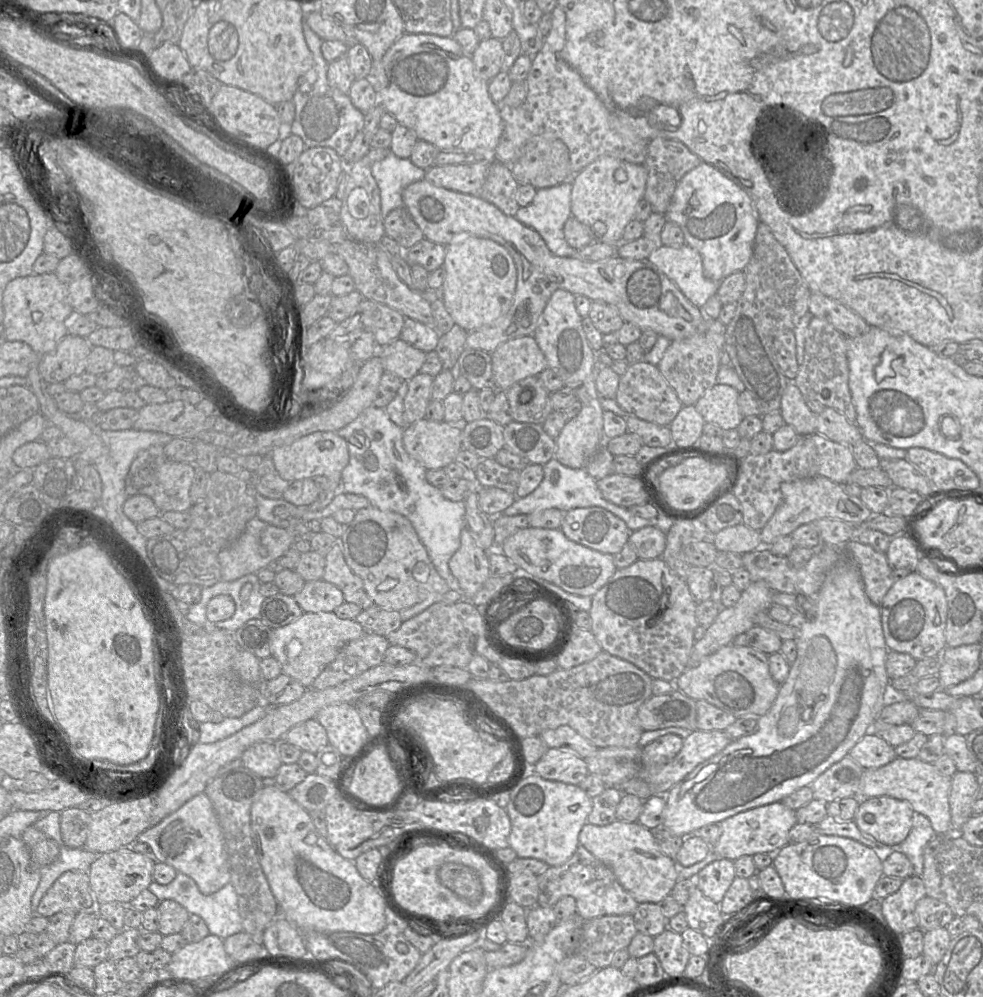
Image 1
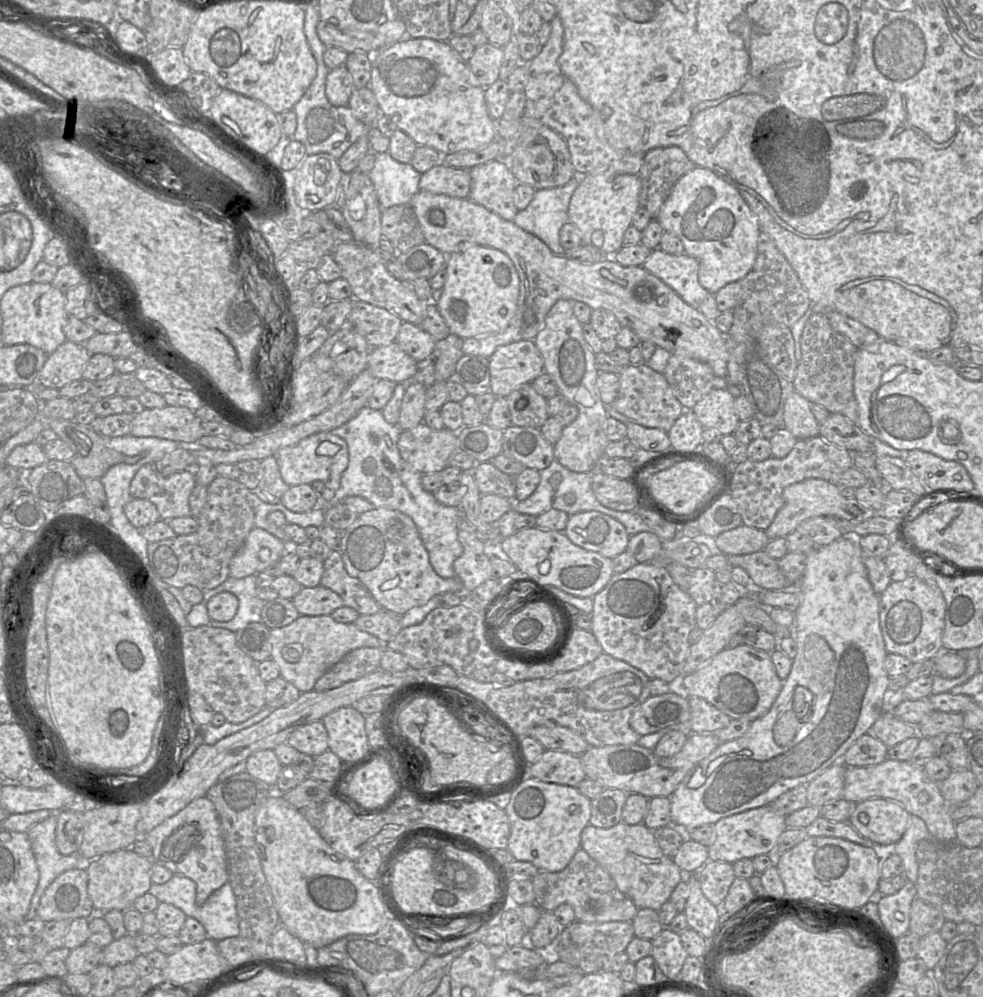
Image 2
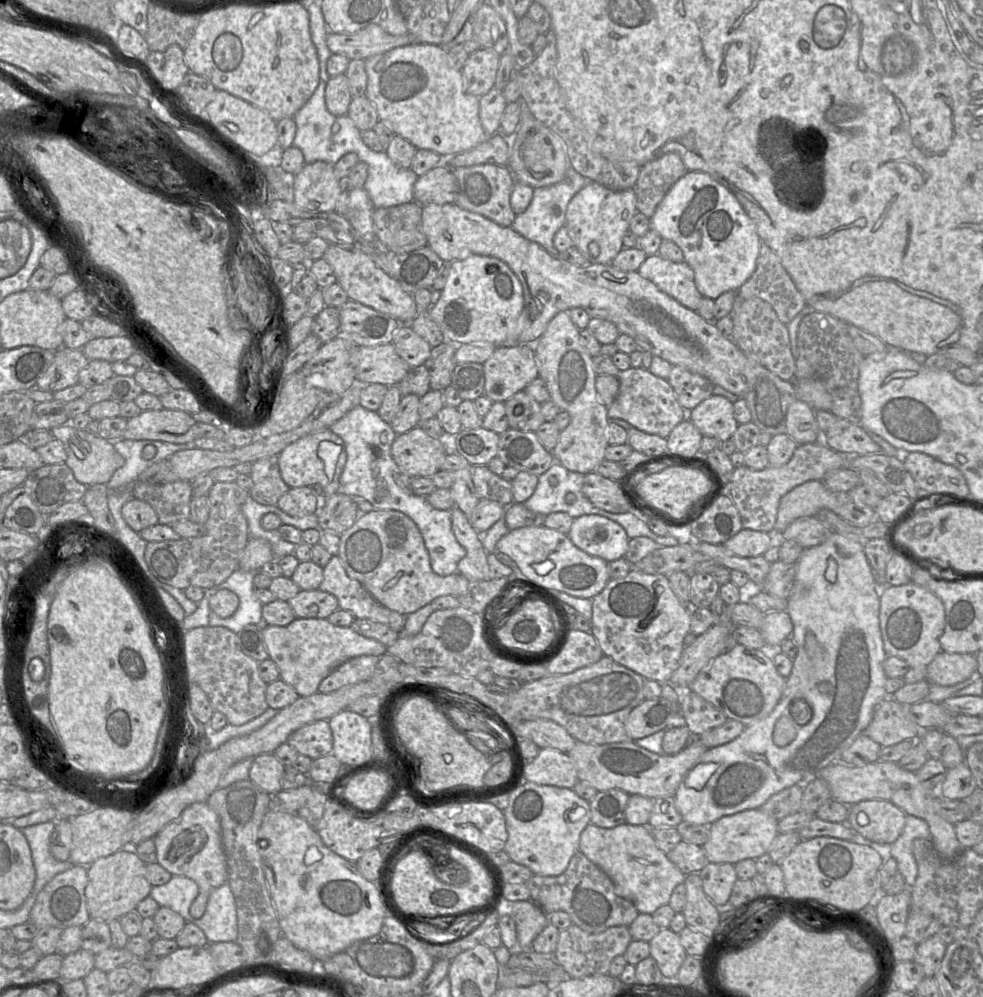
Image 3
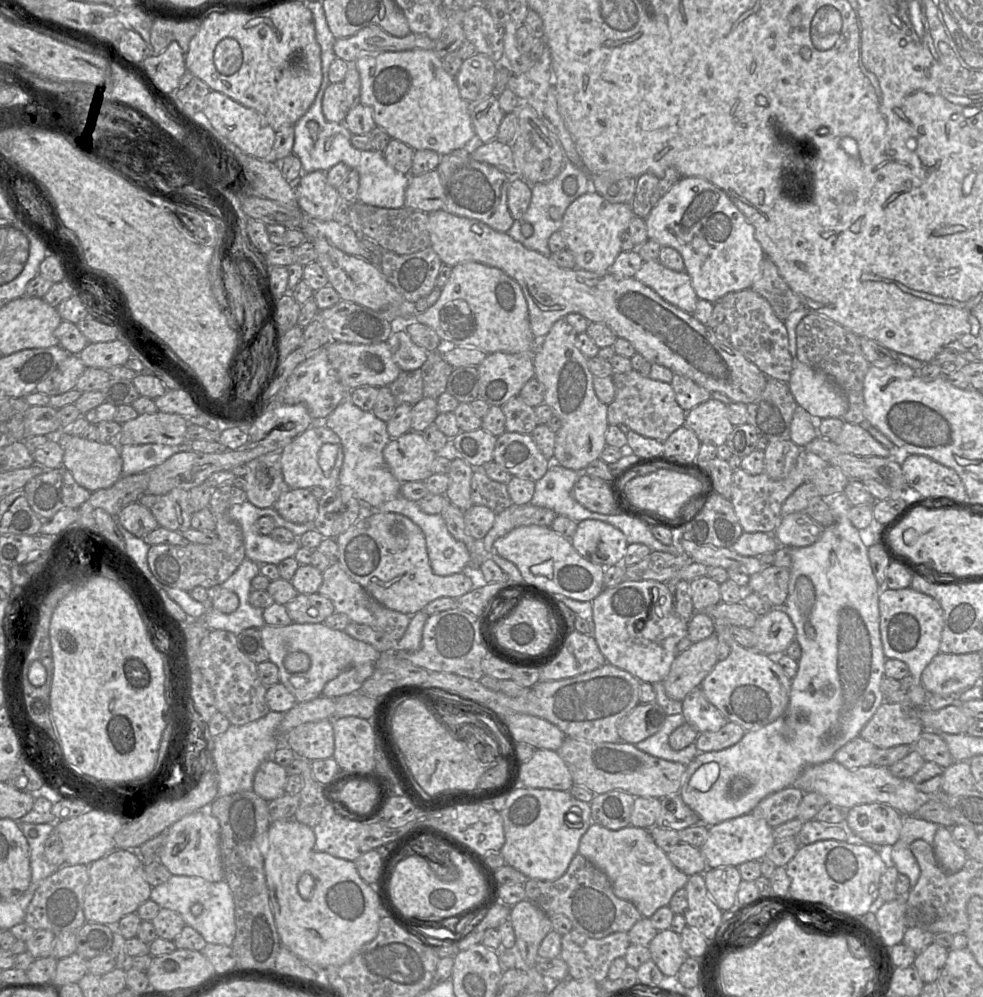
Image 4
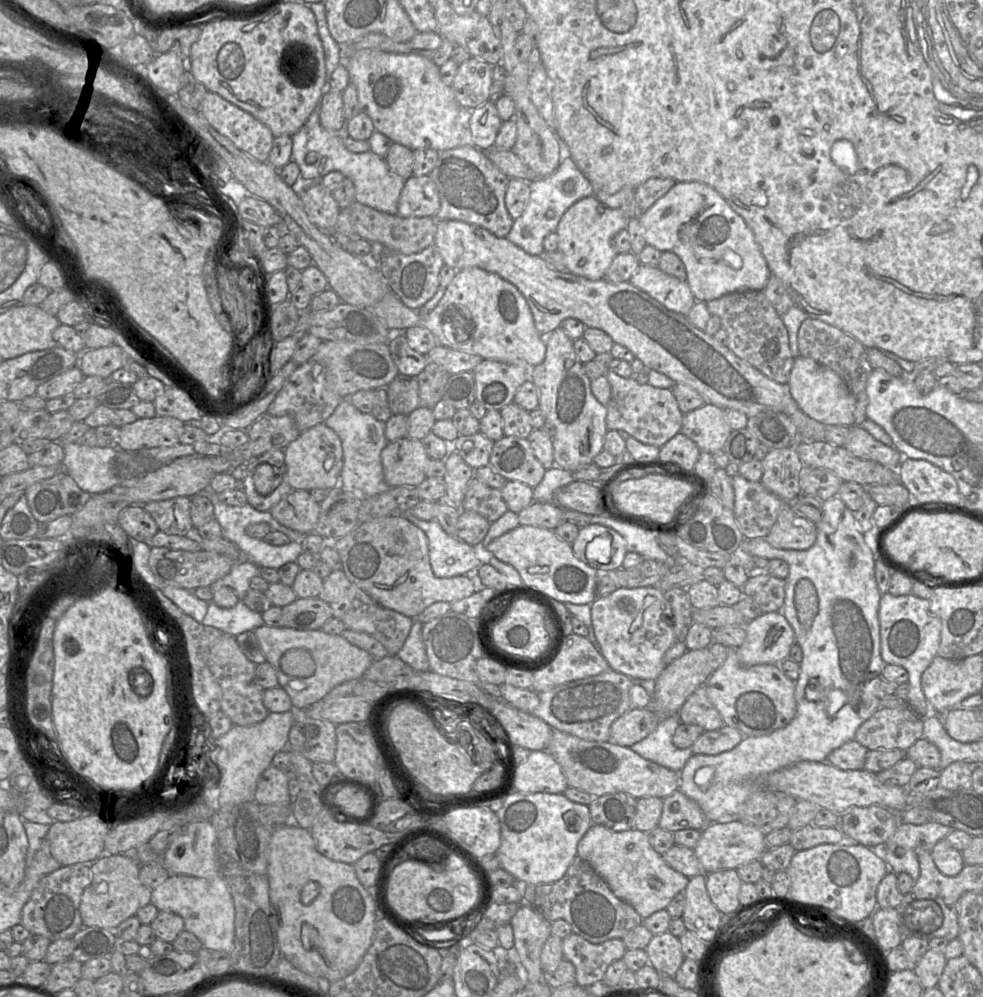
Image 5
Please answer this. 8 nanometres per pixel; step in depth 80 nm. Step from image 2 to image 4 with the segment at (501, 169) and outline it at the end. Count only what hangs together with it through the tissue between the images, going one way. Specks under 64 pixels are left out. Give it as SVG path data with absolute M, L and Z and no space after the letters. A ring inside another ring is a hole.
M456 150L441 156L436 170L444 188L444 211L481 221L498 232L509 230L514 221L507 204L511 176L494 166L472 159L466 150Z

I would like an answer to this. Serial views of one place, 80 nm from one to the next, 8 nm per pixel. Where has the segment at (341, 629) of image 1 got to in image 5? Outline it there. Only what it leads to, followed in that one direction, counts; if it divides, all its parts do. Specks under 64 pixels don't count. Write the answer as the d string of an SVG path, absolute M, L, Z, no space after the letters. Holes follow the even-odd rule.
M264 624L254 633L266 661L276 671L278 686L288 694L294 709L306 709L324 698L335 686L349 680L359 680L374 660L366 650L353 645L340 634L328 634L321 629L300 631L289 627L269 627Z

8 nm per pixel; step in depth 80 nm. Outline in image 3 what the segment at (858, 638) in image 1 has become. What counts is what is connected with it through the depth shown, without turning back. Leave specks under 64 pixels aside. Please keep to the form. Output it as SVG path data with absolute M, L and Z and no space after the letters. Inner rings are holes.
M832 533L823 543L810 548L804 548L795 564L796 575L791 594L787 599L786 612L789 614L793 624L791 638L795 642L798 652L793 660L792 671L786 678L785 688L781 699L768 716L756 723L746 726L739 737L729 743L708 748L706 752L686 772L674 795L675 807L681 814L683 823L685 825L711 825L713 822L724 816L732 815L745 810L758 809L770 797L781 792L782 790L794 785L804 785L809 779L817 777L817 774L821 769L836 761L839 761L839 757L842 752L848 748L859 735L864 733L873 718L876 707L889 697L885 689L887 676L884 672L884 662L887 658L887 655L884 650L879 620L880 589L877 586L877 576L873 572L865 555L864 541L858 537L847 537L842 534ZM829 558L833 558L837 563L837 577L836 581L833 583L829 582L825 578L825 572L828 567ZM794 699L805 700L812 710L812 717L810 717L810 714L806 714L804 717L808 718L808 723L799 727L796 738L789 745L785 747L778 747L774 744L772 739L774 726L777 720L783 715L784 711L790 710L790 704Z

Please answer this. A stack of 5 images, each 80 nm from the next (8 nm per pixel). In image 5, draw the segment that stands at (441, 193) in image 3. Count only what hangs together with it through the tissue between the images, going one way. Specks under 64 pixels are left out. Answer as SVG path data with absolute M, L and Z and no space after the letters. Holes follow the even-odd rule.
M428 175L409 177L399 196L400 217L434 217L440 208L435 184Z

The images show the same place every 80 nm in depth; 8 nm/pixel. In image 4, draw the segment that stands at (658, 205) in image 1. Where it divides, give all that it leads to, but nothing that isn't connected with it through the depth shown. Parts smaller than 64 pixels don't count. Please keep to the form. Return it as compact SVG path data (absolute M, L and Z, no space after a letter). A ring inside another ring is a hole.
M673 167L666 169L663 177L644 173L637 178L636 188L631 207L635 215L645 219L658 200L682 176Z

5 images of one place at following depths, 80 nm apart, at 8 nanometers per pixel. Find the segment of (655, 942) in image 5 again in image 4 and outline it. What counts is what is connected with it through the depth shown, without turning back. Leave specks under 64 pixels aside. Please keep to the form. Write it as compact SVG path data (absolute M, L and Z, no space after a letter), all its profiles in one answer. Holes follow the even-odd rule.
M671 929L658 931L648 945L651 959L667 981L675 981L677 973L688 957L681 945L680 934Z

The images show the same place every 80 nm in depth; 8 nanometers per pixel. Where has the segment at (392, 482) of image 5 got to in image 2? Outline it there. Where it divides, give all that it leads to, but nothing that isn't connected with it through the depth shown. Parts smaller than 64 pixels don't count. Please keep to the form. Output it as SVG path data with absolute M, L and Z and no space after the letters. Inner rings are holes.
M423 422L414 428L401 432L397 443L398 451L404 461L422 474L440 473L448 466L452 453L458 448L457 433L444 428L434 430Z

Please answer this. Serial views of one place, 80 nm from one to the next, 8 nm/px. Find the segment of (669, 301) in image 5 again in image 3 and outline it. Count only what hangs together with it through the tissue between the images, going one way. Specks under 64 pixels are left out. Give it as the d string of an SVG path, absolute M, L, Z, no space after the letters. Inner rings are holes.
M655 254L647 256L637 271L661 291L697 312L703 295L695 285L694 271L685 261L676 263Z

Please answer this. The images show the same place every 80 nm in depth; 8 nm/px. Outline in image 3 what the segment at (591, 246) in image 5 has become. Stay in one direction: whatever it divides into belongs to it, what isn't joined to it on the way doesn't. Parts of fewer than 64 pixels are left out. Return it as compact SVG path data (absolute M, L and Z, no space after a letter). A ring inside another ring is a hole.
M588 181L569 201L565 227L572 239L573 247L588 258L590 264L609 264L624 247L623 236L636 212L638 210L633 188L614 191L597 182ZM592 241L596 241L600 248L600 253L595 258L589 258L589 243Z

